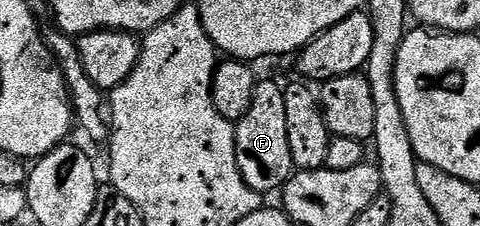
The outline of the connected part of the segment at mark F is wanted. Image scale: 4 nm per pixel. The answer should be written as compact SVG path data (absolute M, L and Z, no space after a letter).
M259 79L254 86L252 106L248 106L248 114L237 121L234 129L236 162L244 182L253 192L277 193L296 171L292 162L292 149L288 147L288 118L284 114L282 89L281 83Z

